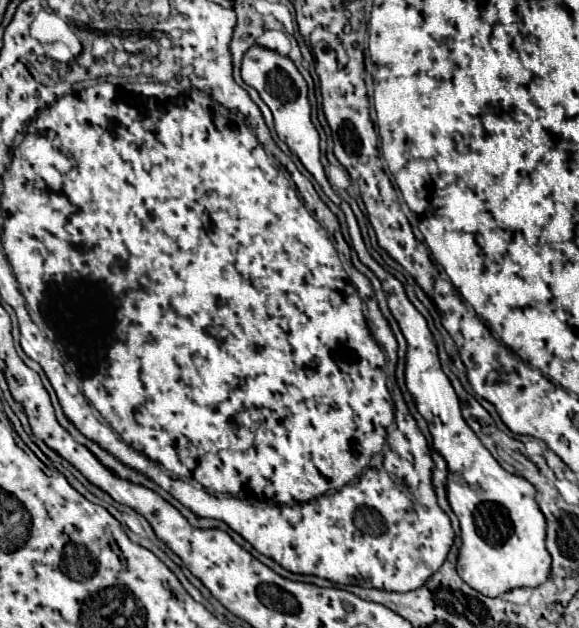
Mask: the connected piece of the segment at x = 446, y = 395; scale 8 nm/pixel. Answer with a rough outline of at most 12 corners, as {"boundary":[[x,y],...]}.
{"boundary":[[366,251],[406,341],[406,387],[448,463],[458,575],[498,597],[550,575],[526,479],[466,427],[426,319]]}

